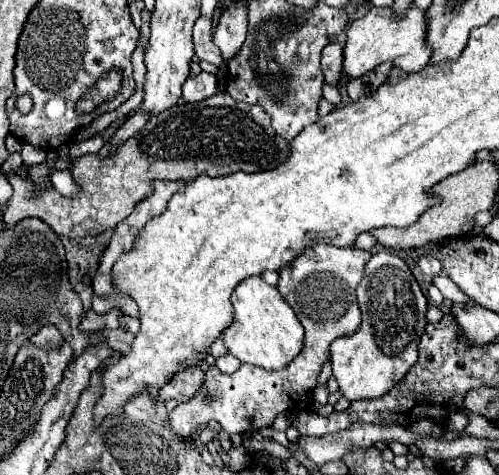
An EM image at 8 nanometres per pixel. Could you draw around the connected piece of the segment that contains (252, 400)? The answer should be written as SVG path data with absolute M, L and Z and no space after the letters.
M313 245L303 257L293 261L291 269L279 273L279 291L285 301L293 307L297 319L305 327L305 347L291 361L287 369L265 371L253 369L251 365L241 365L235 373L225 375L215 365L205 373L203 389L187 403L179 403L169 413L169 423L183 439L191 439L191 429L199 429L207 421L217 421L221 427L233 433L245 433L251 429L263 429L273 425L279 413L295 407L295 401L305 401L309 405L309 395L317 385L317 375L329 361L329 345L337 337L345 337L357 331L361 325L361 311L357 305L355 289L363 277L365 263L371 251L357 247L333 247L333 245Z

